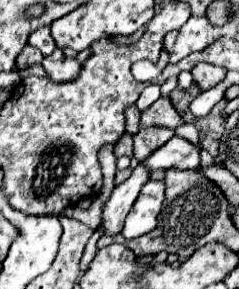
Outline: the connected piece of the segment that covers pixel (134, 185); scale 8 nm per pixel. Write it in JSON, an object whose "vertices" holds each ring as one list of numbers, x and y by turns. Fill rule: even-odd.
{"vertices":[[137,165,137,169,131,173,131,177,113,189,113,193,107,199,107,203,103,205,103,213,101,213,103,235,117,235,121,231,127,213,131,211,135,199,139,197,141,187,147,181,149,181,149,173,145,171,143,165]]}

